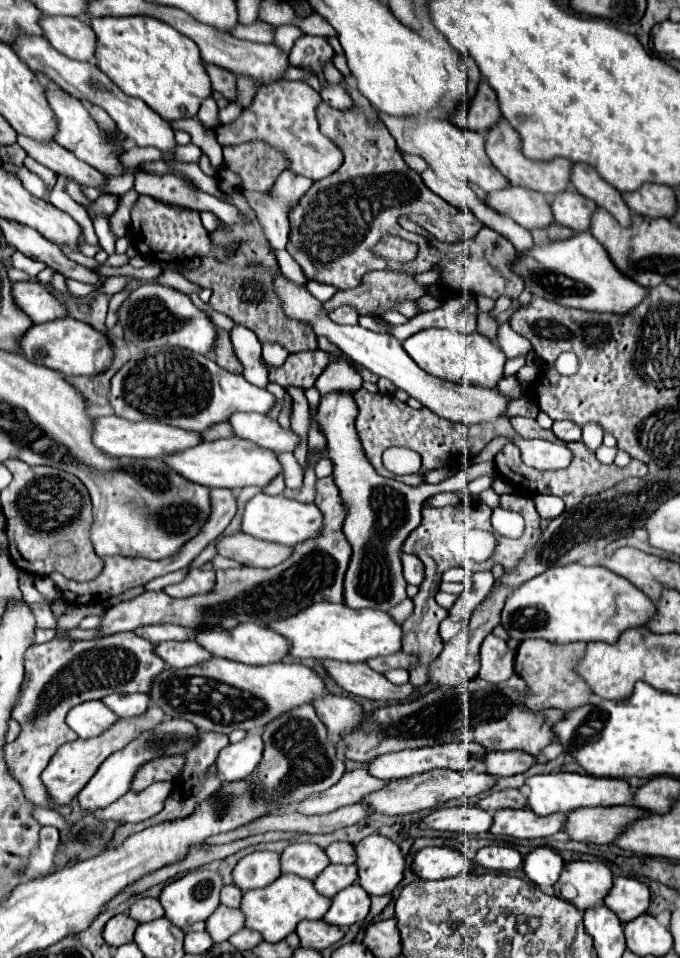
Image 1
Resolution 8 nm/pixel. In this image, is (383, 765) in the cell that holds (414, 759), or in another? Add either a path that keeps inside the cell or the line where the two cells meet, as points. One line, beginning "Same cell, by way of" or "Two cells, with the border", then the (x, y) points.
Same cell, by way of (398, 769)

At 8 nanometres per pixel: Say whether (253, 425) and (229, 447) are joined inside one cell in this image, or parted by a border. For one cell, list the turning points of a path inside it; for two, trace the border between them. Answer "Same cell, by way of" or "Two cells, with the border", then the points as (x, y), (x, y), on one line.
Two cells, with the border (235, 435), (238, 438), (249, 440), (250, 442), (253, 442), (254, 444), (257, 444), (258, 446), (268, 449), (269, 451), (272, 451), (276, 454)

